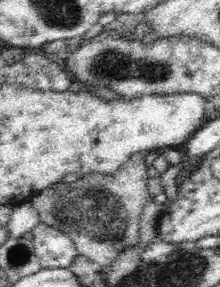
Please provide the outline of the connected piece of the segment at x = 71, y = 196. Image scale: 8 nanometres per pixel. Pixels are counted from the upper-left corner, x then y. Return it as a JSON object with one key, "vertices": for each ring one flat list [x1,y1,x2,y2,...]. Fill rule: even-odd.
{"vertices":[[145,152,134,153,129,161,113,174,87,174,71,183,58,181,39,192,30,203,39,212,40,221,64,231,74,241,78,255,89,259,95,267,108,268,123,249,139,245,138,233,142,209,152,200,148,192,149,177,145,155]]}

